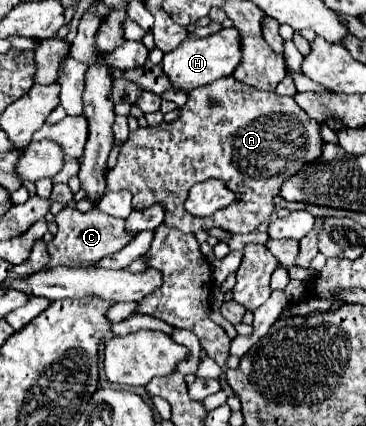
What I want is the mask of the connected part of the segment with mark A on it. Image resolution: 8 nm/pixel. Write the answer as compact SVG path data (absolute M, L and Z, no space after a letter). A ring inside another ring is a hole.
M232 75L220 81L212 81L212 85L202 85L200 89L192 89L188 93L186 105L180 109L180 115L174 123L160 123L156 127L144 127L130 133L128 141L120 147L120 155L116 167L106 175L108 189L128 189L132 191L132 209L146 209L150 205L160 203L164 207L164 225L172 229L180 229L182 233L196 233L200 229L220 227L230 233L252 233L260 223L270 221L274 213L272 197L280 193L280 185L298 173L306 163L312 163L320 157L322 137L318 131L318 123L310 119L292 97L280 97L272 91L258 91L242 85ZM206 179L220 179L234 193L242 195L242 201L230 203L224 209L218 209L210 217L194 217L184 209L184 201L188 197L188 189Z

